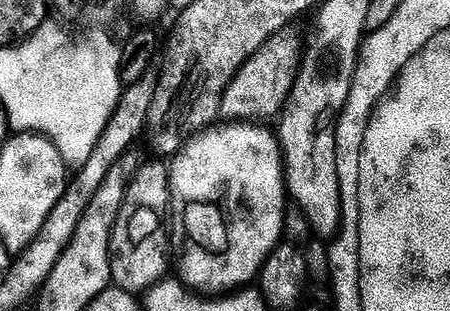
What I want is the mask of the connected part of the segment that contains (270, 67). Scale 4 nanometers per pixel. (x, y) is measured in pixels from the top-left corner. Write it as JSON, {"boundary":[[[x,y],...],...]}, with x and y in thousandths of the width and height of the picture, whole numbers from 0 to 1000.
{"boundary":[[[658,93],[624,96],[540,219],[531,219],[527,241],[513,257],[513,270],[496,296],[493,347],[489,376],[509,399],[589,399],[596,379],[613,383],[631,354],[636,328],[642,325],[642,299],[660,254],[660,222],[669,215],[669,180],[673,170],[671,113],[658,109]]]}

